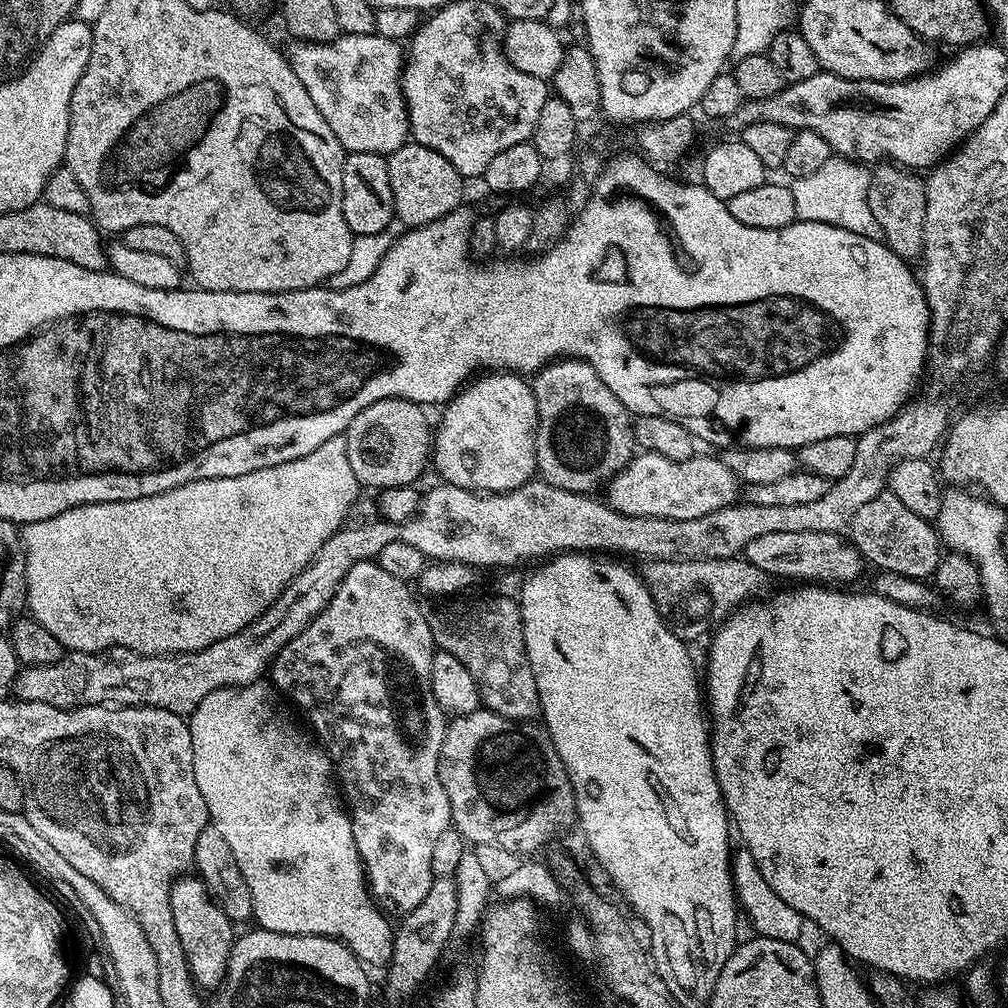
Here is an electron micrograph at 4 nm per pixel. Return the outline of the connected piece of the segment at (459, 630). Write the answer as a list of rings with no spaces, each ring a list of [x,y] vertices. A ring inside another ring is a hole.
[[[484,596],[481,600],[468,600],[465,604],[452,604],[441,616],[432,616],[432,639],[435,647],[442,652],[454,654],[474,678],[480,691],[483,707],[490,712],[497,712],[511,720],[532,722],[540,716],[538,686],[534,682],[534,670],[524,645],[524,627],[520,605],[508,596]]]

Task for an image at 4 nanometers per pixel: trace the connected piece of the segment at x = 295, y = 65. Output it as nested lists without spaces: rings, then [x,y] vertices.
[[[341,34],[324,44],[296,40],[286,48],[286,55],[294,74],[298,74],[298,82],[306,86],[306,94],[310,94],[314,106],[318,106],[318,114],[326,118],[326,126],[334,130],[334,138],[338,138],[345,153],[373,152],[387,158],[394,150],[409,143],[408,108],[404,105],[404,91],[400,88],[400,78],[406,63],[406,52],[401,41],[377,34]]]

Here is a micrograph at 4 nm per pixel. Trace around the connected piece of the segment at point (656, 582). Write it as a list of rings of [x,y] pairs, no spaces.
[[[743,558],[649,560],[643,566],[642,579],[650,590],[650,598],[654,598],[658,614],[668,629],[685,642],[693,642],[699,636],[707,637],[737,608],[763,597],[769,591],[769,576]]]

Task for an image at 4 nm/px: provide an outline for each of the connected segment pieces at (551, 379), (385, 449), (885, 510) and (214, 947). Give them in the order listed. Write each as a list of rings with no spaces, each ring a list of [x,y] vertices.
[[[554,360],[535,373],[531,386],[540,419],[536,427],[536,471],[539,479],[571,492],[592,494],[597,491],[595,488],[603,489],[630,463],[638,448],[634,420],[628,409],[618,402],[610,386],[598,378],[598,370],[594,370],[587,360]]]
[[[383,400],[366,406],[366,410],[362,410],[352,419],[346,433],[346,450],[350,454],[354,478],[358,478],[360,485],[365,489],[383,490],[417,483],[416,479],[423,474],[424,467],[429,467],[430,453],[434,447],[434,432],[430,424],[428,428],[428,416],[424,412],[427,411],[421,405],[409,400]]]
[[[885,490],[878,498],[866,502],[858,509],[850,525],[850,539],[854,547],[864,555],[873,569],[894,574],[906,574],[915,580],[931,577],[940,564],[942,541],[933,525]]]
[[[192,874],[185,875],[173,884],[168,894],[168,905],[174,918],[174,926],[178,930],[178,938],[182,942],[188,969],[197,989],[219,989],[228,974],[234,939],[234,931],[232,932],[234,922],[204,887],[204,881]]]

